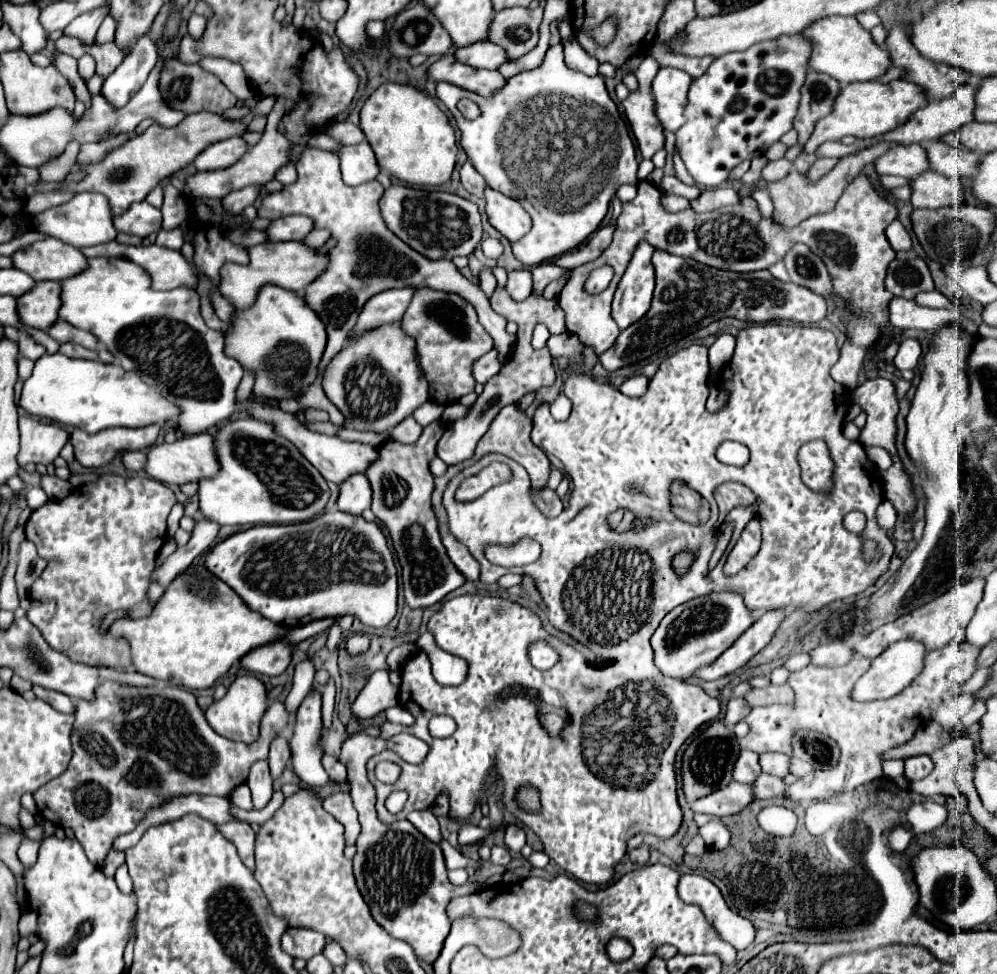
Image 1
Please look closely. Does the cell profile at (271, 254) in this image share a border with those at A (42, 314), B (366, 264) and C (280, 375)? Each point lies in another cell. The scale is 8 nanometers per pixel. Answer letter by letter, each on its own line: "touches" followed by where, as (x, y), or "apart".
A: apart
B: touches (320, 274)
C: touches (266, 284)

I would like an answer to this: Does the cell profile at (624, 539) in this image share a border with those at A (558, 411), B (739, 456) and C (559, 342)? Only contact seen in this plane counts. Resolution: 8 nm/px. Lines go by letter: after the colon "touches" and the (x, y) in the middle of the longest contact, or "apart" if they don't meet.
A: touches (569, 413)
B: touches (733, 464)
C: touches (584, 358)

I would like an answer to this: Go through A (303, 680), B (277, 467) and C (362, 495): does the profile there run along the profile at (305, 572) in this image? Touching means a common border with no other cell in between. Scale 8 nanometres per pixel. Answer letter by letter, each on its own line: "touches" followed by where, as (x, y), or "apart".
A: apart
B: touches (289, 523)
C: touches (348, 513)

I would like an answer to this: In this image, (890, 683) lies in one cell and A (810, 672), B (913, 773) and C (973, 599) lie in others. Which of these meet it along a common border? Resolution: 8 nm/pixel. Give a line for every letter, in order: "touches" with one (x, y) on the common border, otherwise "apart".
A: touches (892, 696)
B: apart
C: touches (900, 640)

